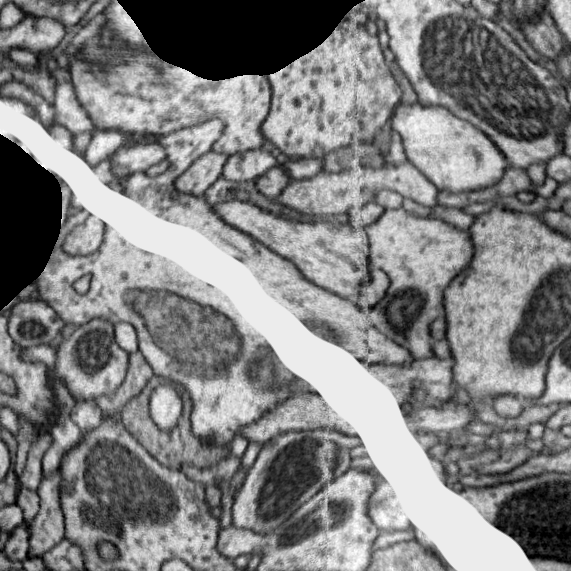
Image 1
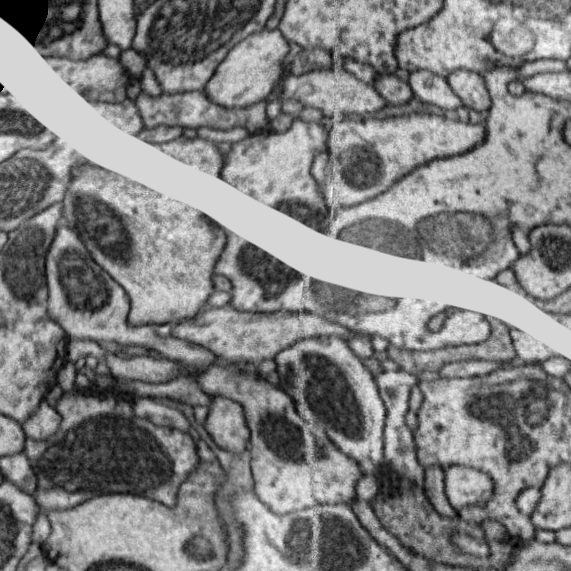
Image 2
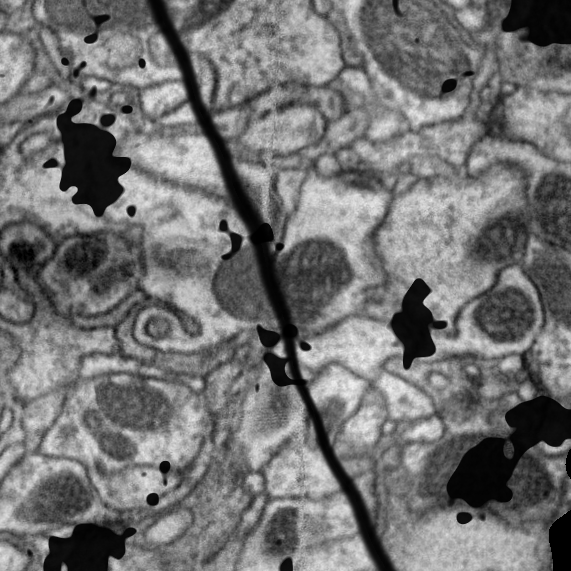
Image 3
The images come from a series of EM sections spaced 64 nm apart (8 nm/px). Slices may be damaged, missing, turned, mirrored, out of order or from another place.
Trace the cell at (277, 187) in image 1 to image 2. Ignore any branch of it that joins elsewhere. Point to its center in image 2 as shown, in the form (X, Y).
(393, 90)

